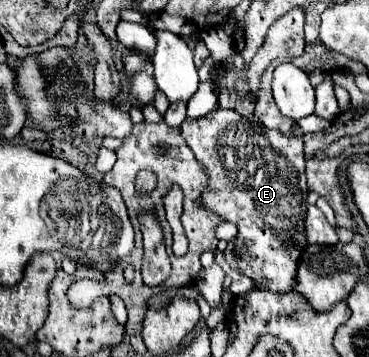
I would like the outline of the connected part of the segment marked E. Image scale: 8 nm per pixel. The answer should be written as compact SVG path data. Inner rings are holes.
M213 110L201 118L187 118L181 124L181 130L199 130L199 138L187 138L189 148L197 160L205 166L207 190L201 194L201 204L207 210L213 210L223 220L237 226L235 236L235 262L241 274L253 280L257 290L289 294L295 290L297 266L303 250L307 248L305 236L305 216L307 216L307 176L305 176L305 154L303 154L303 136L299 134L281 134L263 126L255 118L245 118L235 110Z

